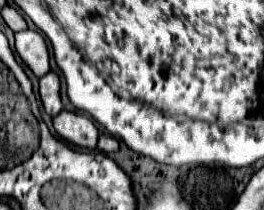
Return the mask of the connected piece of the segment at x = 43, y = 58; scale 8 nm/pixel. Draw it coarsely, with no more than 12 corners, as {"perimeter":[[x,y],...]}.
{"perimeter":[[16,33],[16,51],[36,77],[50,71],[44,37]]}

